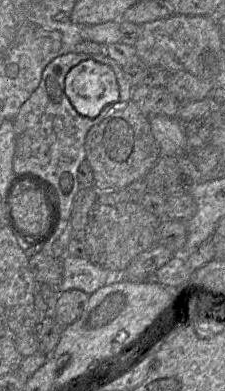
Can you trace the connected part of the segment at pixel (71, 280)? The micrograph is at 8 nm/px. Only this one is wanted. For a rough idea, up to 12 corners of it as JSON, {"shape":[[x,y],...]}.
{"shape":[[65,254],[59,292],[91,295],[113,279],[87,257]]}

